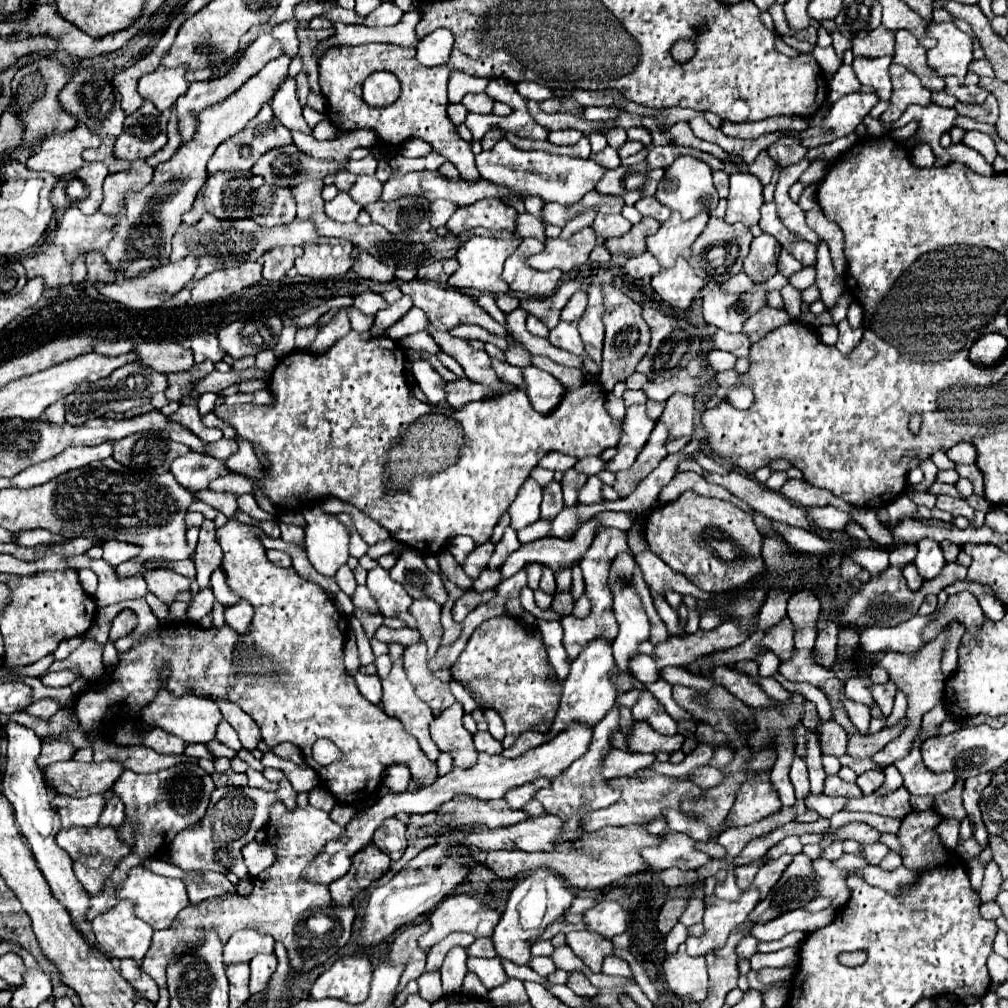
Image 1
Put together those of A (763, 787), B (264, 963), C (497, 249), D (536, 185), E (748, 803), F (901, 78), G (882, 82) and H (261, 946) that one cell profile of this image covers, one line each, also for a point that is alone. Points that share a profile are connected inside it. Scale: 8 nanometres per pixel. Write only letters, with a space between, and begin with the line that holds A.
A E
B
C
D
F
G
H

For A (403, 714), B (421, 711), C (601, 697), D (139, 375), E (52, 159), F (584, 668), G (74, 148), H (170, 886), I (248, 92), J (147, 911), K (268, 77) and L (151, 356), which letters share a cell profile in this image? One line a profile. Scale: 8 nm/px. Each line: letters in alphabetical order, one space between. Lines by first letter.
A B
C F
D
E G
H J
I K
L

